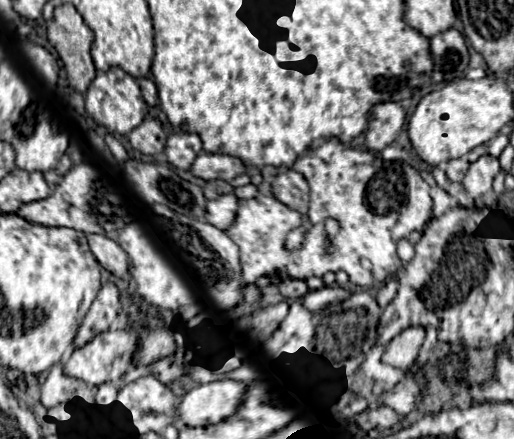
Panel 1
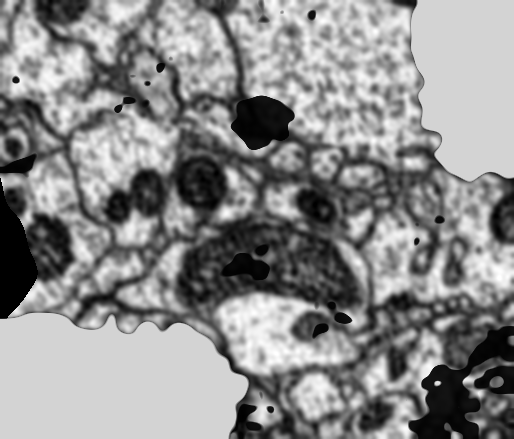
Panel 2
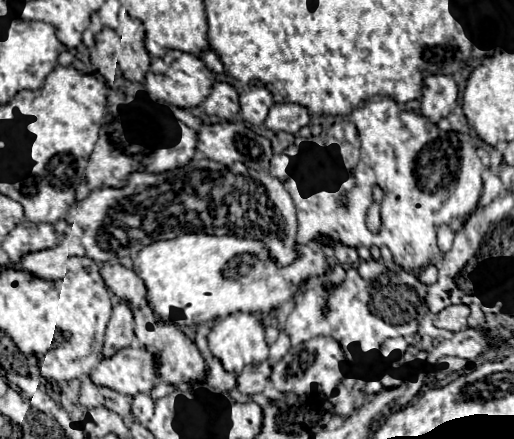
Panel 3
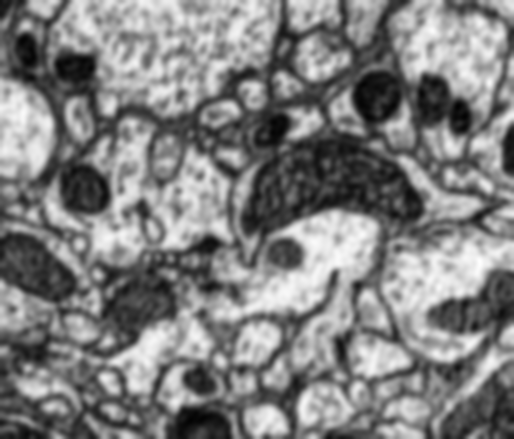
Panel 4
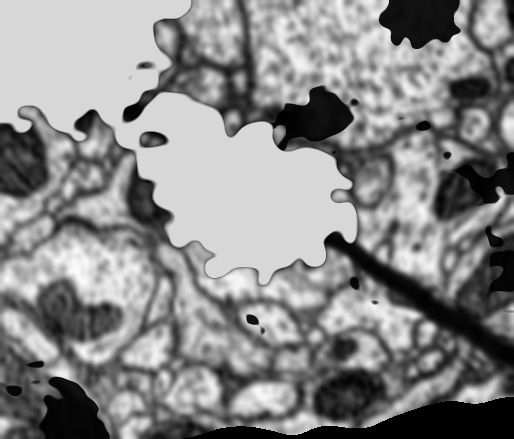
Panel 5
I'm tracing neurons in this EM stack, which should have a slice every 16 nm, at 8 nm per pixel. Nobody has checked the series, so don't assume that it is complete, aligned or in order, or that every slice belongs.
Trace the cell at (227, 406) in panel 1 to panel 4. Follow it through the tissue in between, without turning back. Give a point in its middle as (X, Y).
(262, 421)

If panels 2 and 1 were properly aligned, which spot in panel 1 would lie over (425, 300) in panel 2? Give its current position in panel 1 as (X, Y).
(300, 274)

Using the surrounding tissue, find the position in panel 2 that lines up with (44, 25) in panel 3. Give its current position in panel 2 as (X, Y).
(79, 46)

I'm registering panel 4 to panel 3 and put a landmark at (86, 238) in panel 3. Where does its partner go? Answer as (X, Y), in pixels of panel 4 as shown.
(427, 205)

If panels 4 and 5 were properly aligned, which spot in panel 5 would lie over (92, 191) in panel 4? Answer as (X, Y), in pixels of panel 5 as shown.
(459, 187)

